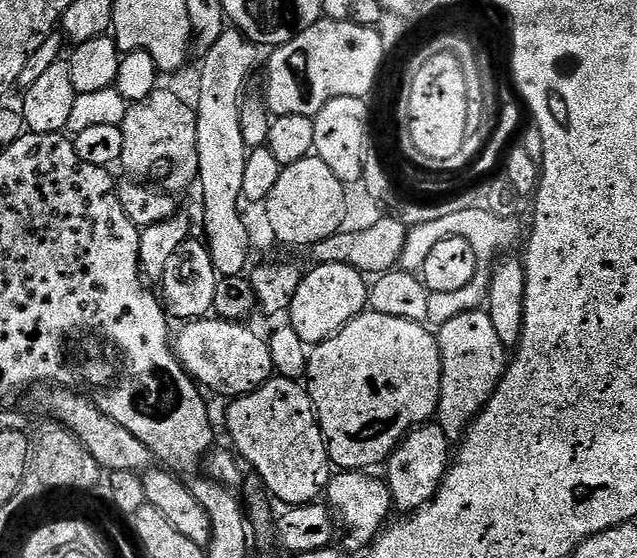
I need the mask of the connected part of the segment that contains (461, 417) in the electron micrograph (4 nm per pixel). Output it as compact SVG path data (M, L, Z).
M485 308L463 312L439 327L436 335L441 349L441 395L435 422L443 428L450 443L457 444L501 383L507 365L507 349L499 340Z

